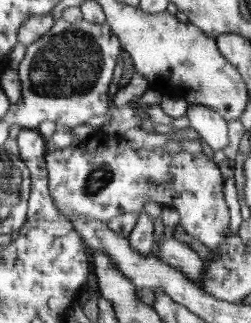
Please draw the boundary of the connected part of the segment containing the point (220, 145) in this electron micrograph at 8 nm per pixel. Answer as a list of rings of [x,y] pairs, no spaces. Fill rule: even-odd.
[[[188,104],[188,111],[185,115],[189,118],[190,126],[199,133],[203,141],[211,146],[214,153],[229,146],[227,122],[225,118],[217,114],[217,111],[202,105]]]

